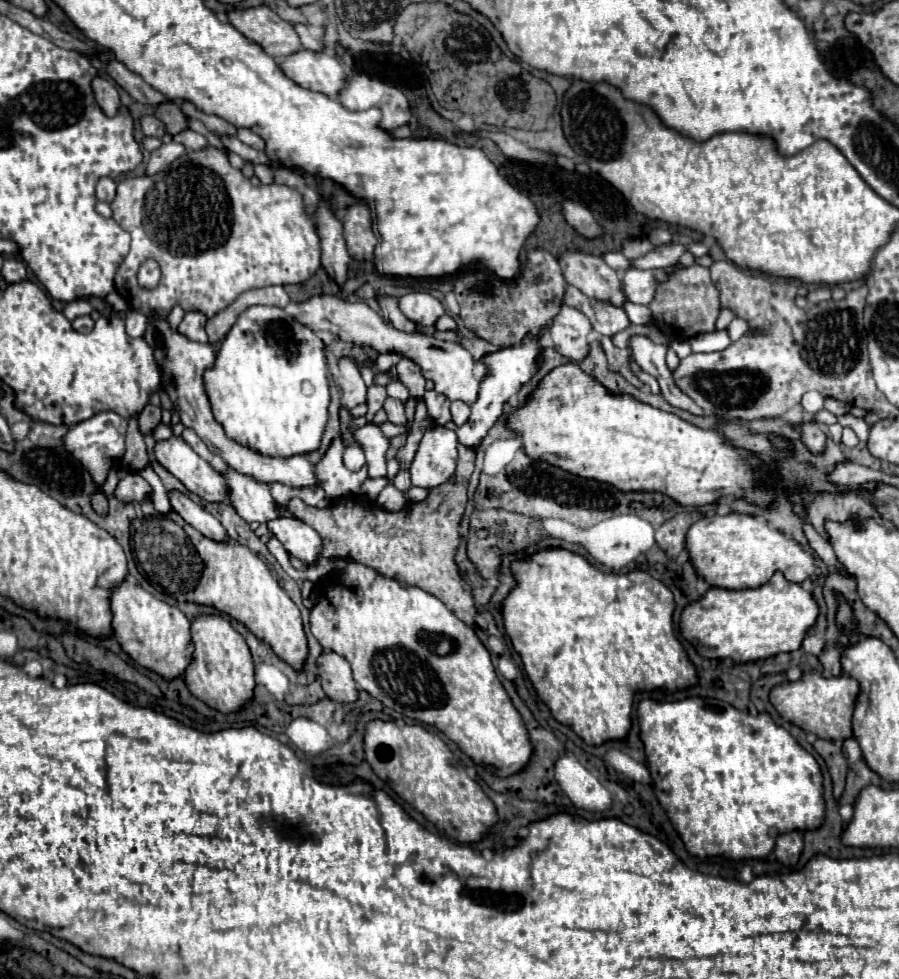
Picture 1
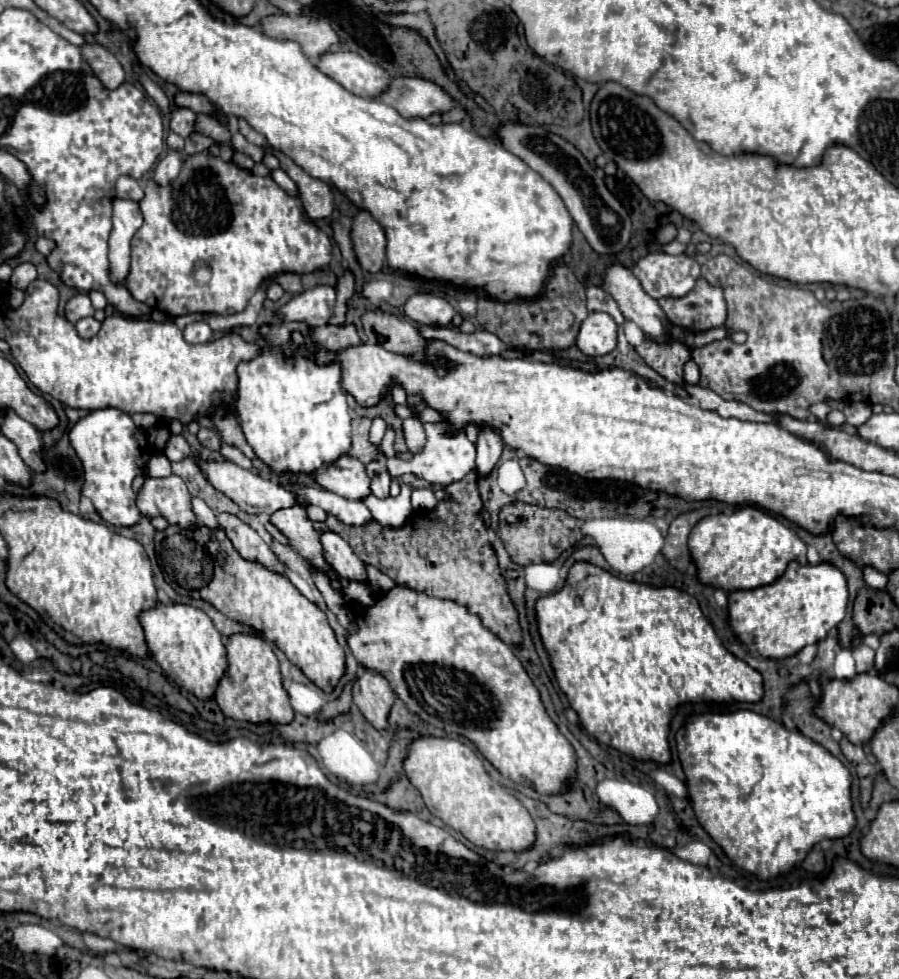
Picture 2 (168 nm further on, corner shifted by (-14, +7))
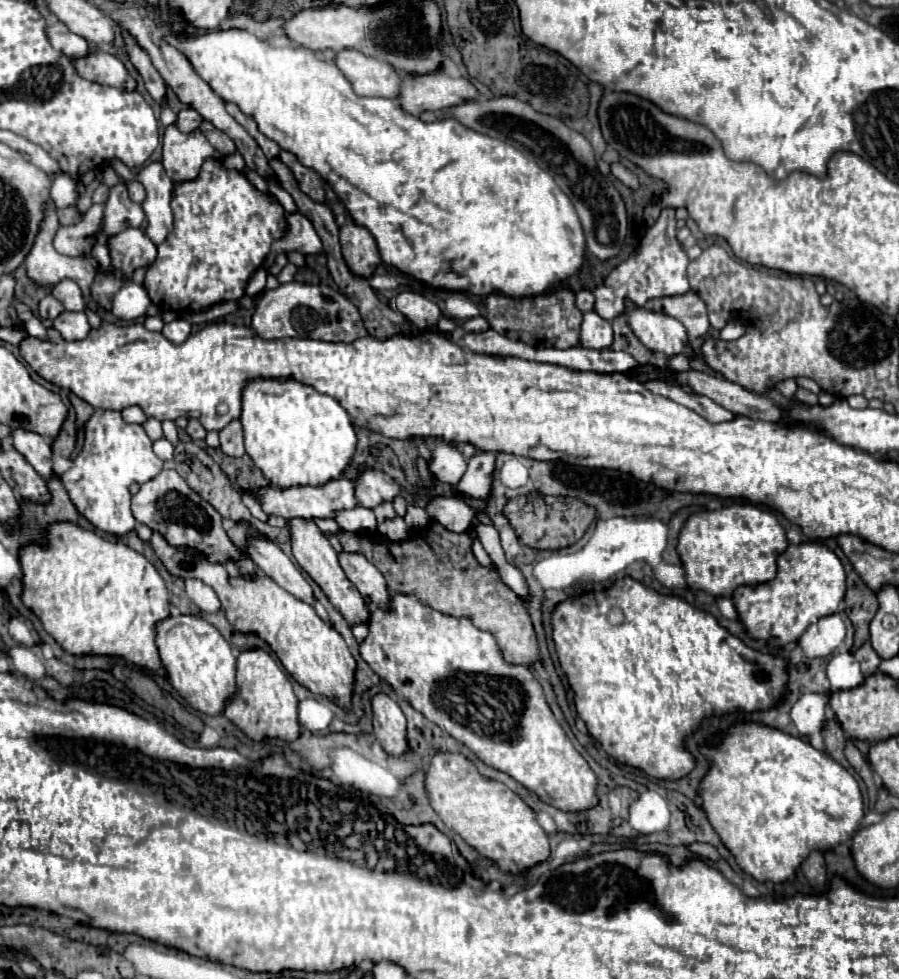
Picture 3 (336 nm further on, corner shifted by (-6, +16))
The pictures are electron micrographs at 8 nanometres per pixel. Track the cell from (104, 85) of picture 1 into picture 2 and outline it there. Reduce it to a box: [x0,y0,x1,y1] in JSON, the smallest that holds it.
[82,43,124,89]

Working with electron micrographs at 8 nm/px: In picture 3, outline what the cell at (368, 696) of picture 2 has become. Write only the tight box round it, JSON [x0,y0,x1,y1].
[372,694,408,756]

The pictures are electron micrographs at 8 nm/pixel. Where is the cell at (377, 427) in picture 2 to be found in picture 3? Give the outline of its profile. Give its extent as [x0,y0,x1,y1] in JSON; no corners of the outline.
[430,440,466,486]

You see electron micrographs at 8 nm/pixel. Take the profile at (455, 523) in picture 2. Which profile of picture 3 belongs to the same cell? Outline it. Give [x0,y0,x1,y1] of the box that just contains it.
[338,522,540,666]

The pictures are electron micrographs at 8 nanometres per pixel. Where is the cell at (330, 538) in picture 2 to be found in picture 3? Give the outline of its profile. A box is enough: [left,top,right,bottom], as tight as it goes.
[340,552,392,610]

